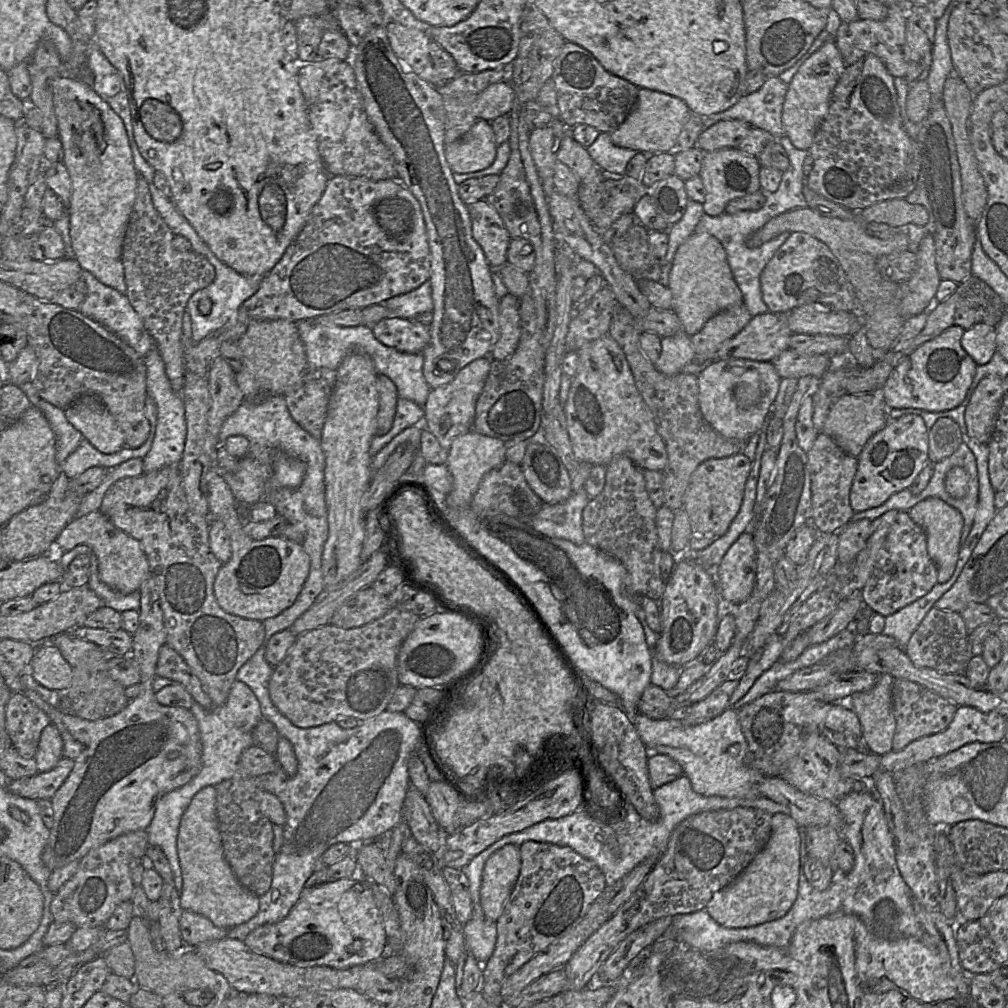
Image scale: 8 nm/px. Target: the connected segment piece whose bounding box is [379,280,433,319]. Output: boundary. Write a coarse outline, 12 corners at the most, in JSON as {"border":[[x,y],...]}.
{"border":[[431,283],[379,304],[414,319],[433,310]]}

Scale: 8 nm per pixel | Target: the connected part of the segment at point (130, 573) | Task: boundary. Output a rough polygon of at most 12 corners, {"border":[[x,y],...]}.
{"border":[[99,511],[71,520],[62,552],[88,546],[101,582],[122,594],[150,576],[140,543]]}

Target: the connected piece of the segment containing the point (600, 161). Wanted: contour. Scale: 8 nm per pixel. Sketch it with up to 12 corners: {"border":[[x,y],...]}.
{"border":[[600,132],[586,149],[599,169],[625,174],[638,153],[614,145]]}

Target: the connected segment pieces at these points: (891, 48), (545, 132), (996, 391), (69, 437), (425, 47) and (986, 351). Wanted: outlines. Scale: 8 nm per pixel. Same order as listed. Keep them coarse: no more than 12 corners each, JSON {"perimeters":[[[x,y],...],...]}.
{"perimeters":[[[907,7],[882,21],[840,22],[835,42],[846,66],[868,54],[905,78]],[[556,119],[529,133],[546,197],[555,190],[556,154],[567,128]],[[1003,380],[975,388],[964,413],[967,434],[990,441]],[[42,399],[37,407],[55,434],[60,465],[84,436],[67,421],[63,409]],[[392,21],[393,52],[409,70],[436,88],[427,32]],[[976,324],[961,346],[978,366],[996,349],[996,327]]]}

